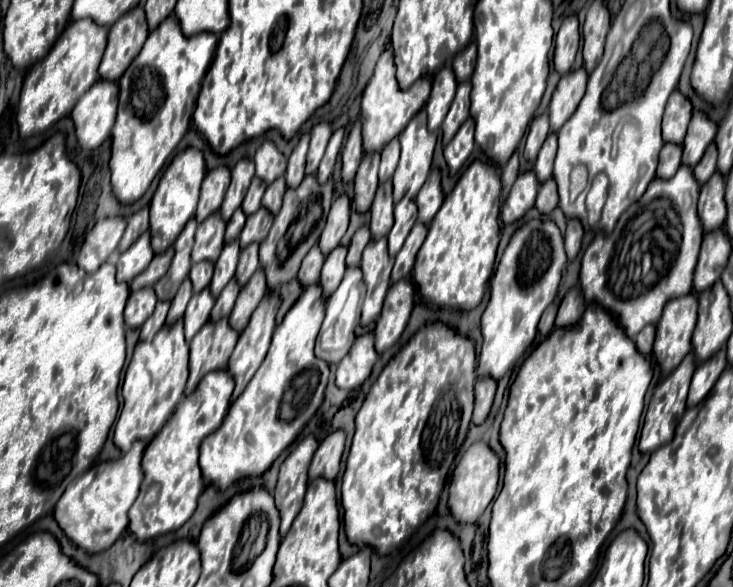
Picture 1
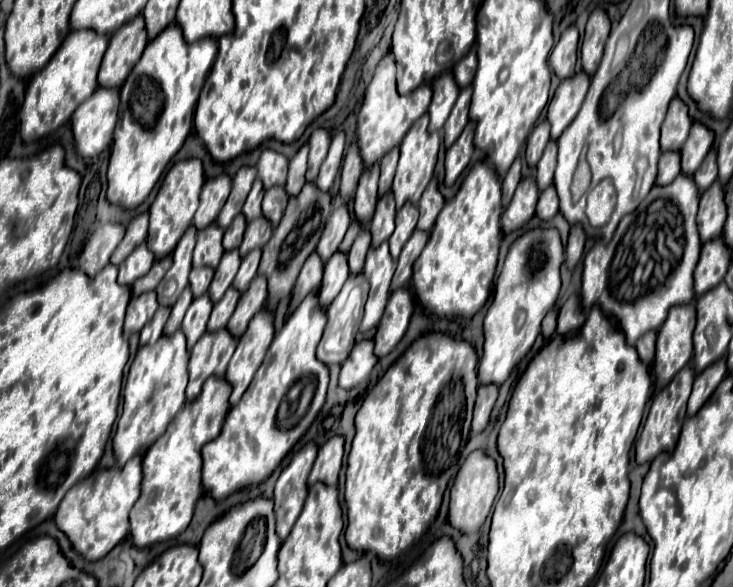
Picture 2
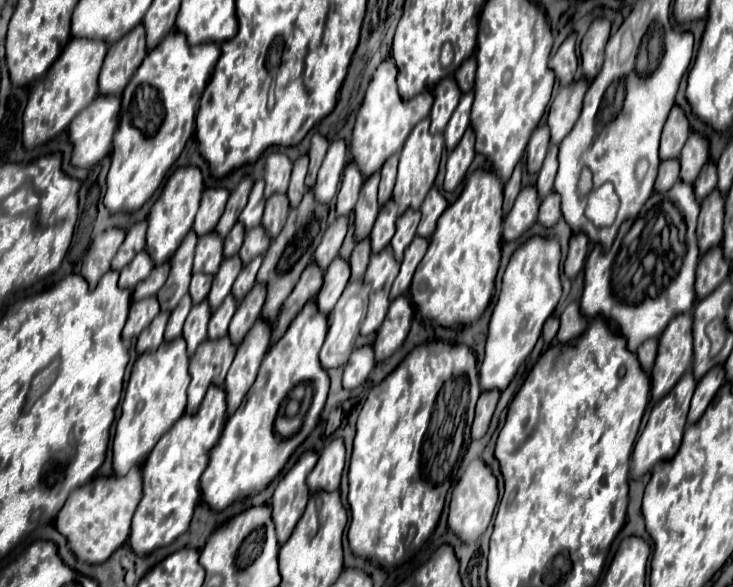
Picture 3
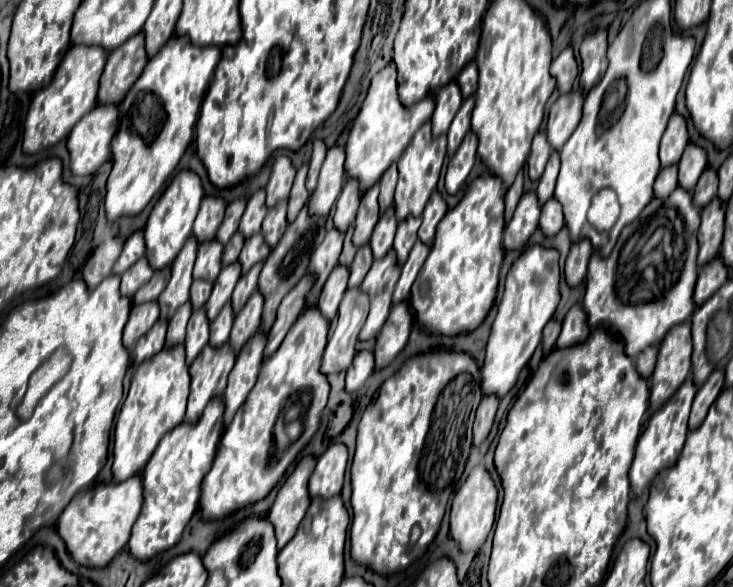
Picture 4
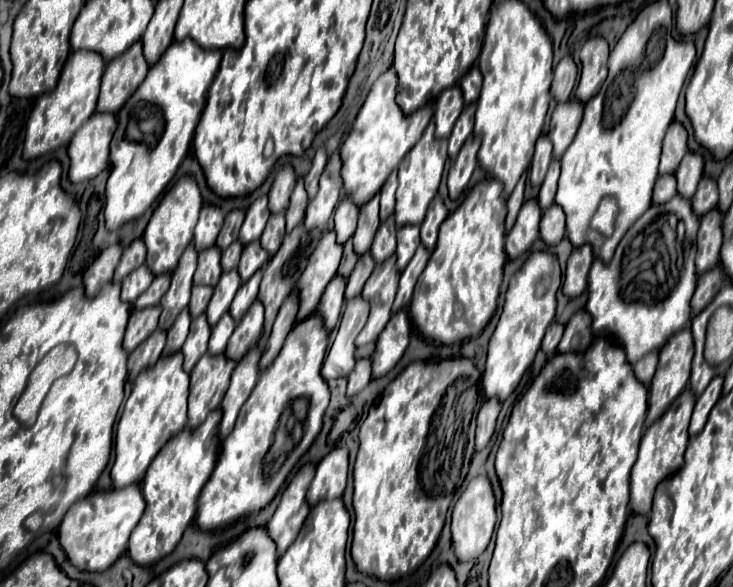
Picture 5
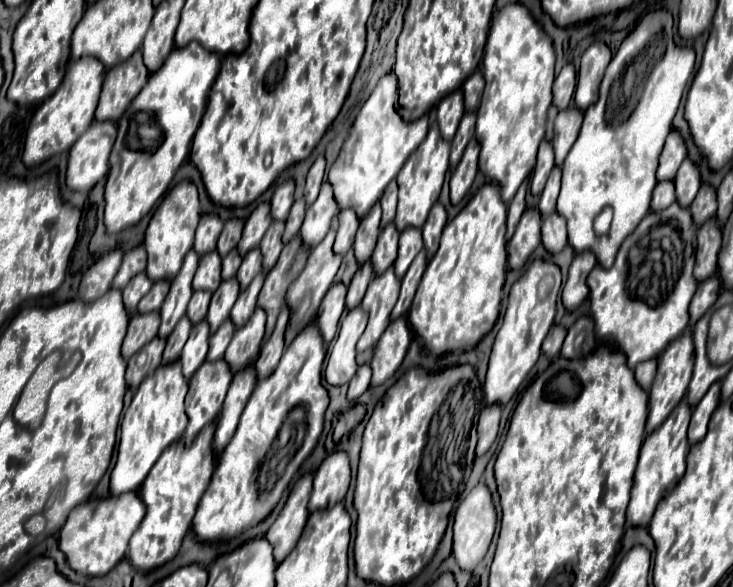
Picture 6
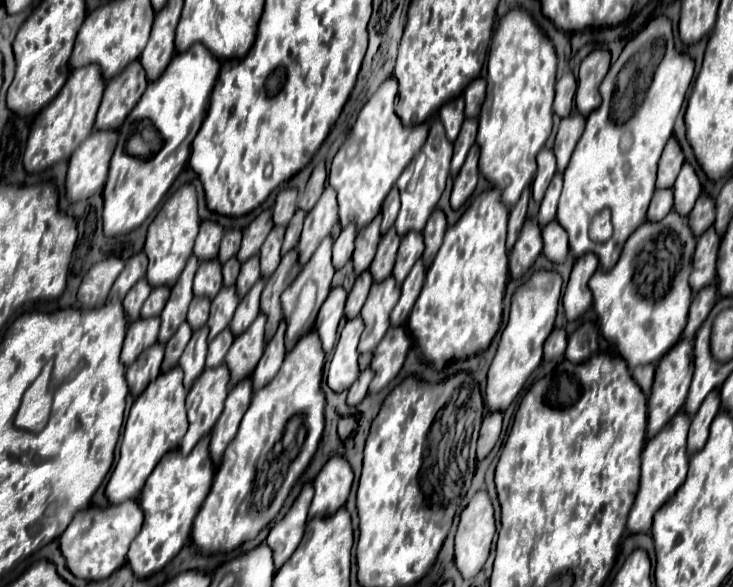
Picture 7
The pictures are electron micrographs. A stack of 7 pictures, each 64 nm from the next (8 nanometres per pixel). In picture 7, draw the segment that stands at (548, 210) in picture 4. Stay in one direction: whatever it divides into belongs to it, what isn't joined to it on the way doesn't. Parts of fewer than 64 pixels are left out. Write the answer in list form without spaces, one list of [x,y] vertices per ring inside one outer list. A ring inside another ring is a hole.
[[[554,220],[552,224],[544,226],[542,238],[544,238],[542,250],[544,256],[554,264],[562,264],[568,256],[568,234],[564,232],[564,228]]]

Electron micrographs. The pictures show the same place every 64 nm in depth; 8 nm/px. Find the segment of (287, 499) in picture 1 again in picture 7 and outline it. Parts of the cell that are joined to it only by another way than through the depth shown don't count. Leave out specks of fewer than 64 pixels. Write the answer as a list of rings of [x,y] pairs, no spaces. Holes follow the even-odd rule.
[[[306,484],[300,492],[300,496],[296,498],[294,506],[288,510],[288,514],[276,522],[266,538],[266,544],[270,546],[272,554],[274,554],[274,566],[276,570],[280,570],[288,558],[294,554],[294,550],[298,548],[302,534],[304,534],[304,526],[306,526],[306,518],[308,518],[308,508],[314,496],[314,488],[312,484]]]

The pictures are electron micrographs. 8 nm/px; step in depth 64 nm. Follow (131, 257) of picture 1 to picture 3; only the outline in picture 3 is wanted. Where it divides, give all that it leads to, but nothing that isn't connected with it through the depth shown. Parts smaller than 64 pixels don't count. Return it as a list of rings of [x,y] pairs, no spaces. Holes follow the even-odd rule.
[[[146,252],[136,254],[136,258],[120,272],[120,288],[126,288],[132,292],[138,282],[142,282],[150,276],[152,268],[154,268],[154,264],[152,264],[152,260],[148,260]]]

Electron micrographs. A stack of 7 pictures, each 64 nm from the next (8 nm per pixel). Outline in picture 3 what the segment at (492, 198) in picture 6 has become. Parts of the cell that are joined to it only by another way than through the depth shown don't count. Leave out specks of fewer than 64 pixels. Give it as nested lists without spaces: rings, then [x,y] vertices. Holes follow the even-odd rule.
[[[476,170],[460,194],[440,216],[430,248],[420,262],[410,296],[422,318],[454,328],[476,322],[494,296],[494,282],[502,254],[502,180],[488,170]]]

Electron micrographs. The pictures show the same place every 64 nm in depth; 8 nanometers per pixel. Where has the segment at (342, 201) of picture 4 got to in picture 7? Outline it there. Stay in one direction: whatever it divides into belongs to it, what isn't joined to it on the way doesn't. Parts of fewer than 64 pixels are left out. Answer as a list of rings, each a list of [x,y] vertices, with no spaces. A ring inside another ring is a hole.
[[[344,228],[334,242],[334,254],[332,254],[332,264],[336,270],[340,270],[354,252],[354,240],[356,240],[356,228]]]

